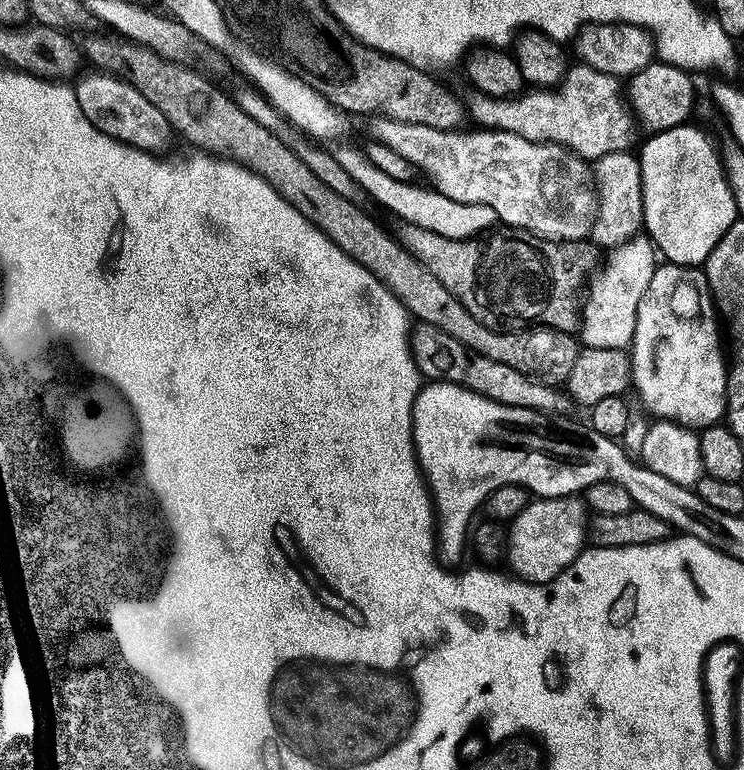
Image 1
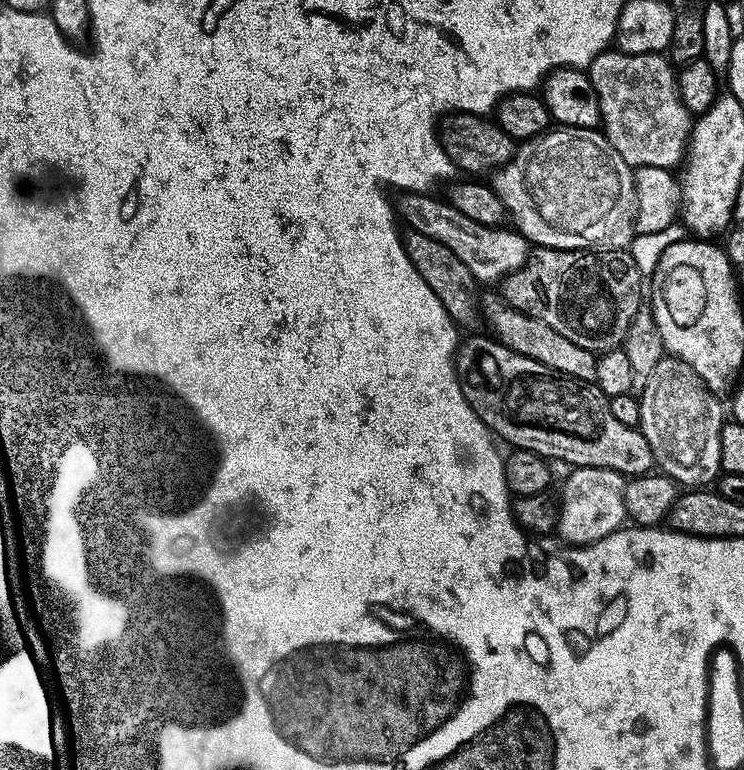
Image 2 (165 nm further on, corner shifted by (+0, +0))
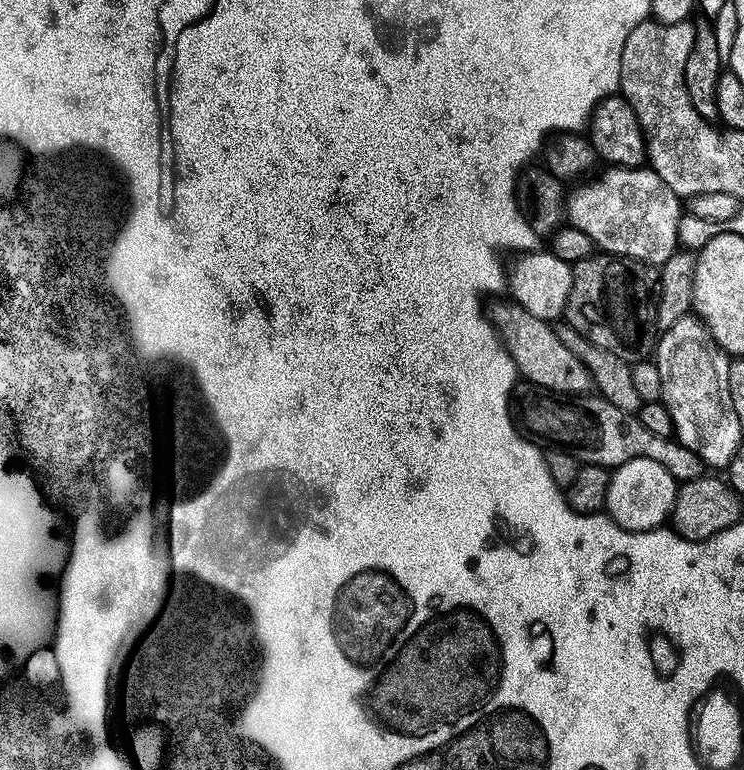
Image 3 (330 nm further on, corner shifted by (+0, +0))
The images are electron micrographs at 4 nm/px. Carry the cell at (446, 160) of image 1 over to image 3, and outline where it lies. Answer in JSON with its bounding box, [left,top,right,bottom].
[566,166,681,266]

